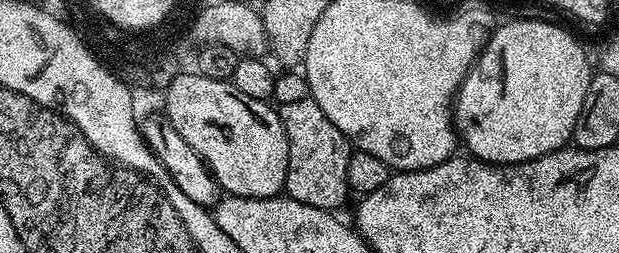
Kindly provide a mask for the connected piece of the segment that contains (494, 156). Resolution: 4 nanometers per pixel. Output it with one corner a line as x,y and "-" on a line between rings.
546,20
499,23
454,98
460,144
483,164
523,164
571,143
592,67
570,32

